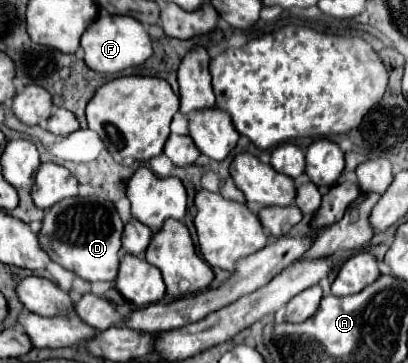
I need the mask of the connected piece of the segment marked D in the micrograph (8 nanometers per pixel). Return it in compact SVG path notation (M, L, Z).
M70 197L46 211L38 239L52 261L84 281L114 281L120 261L122 227L124 223L112 201L100 197Z

